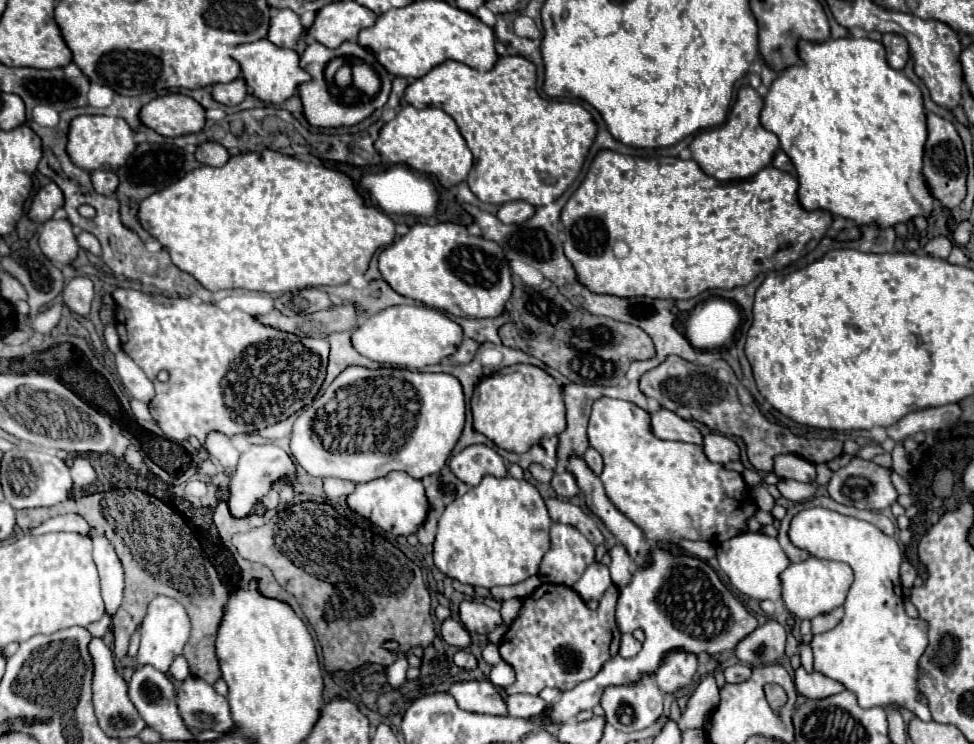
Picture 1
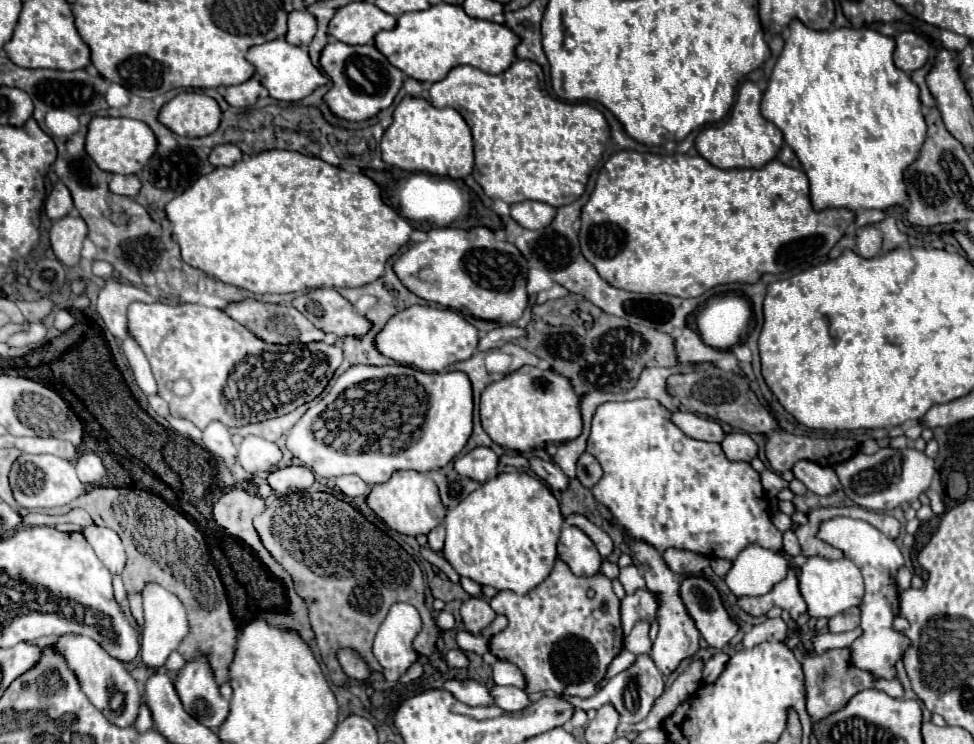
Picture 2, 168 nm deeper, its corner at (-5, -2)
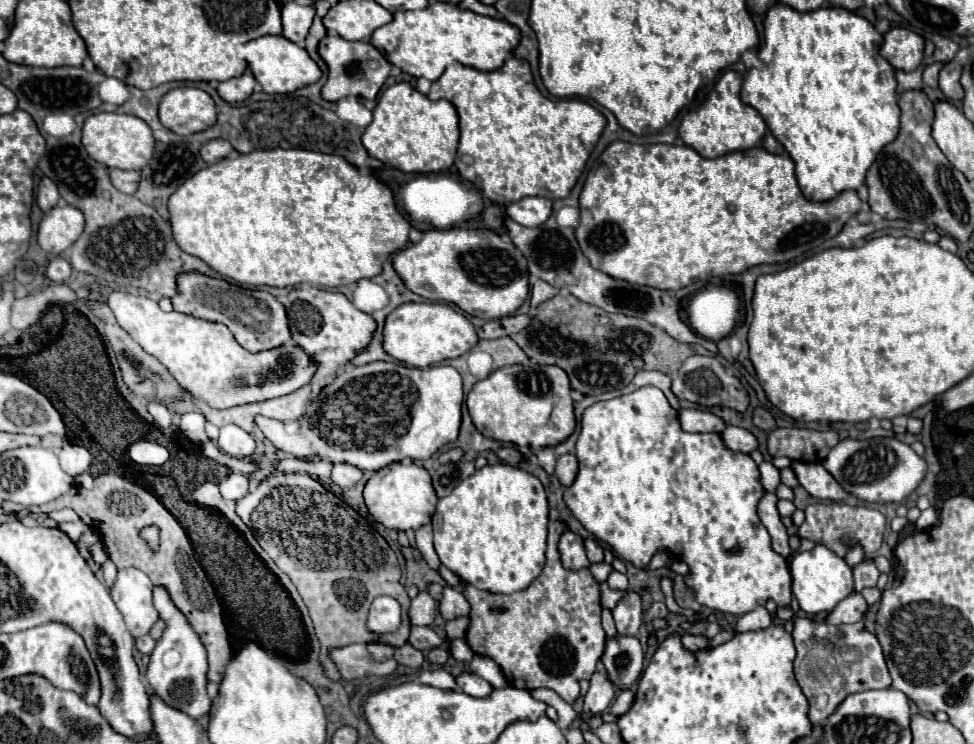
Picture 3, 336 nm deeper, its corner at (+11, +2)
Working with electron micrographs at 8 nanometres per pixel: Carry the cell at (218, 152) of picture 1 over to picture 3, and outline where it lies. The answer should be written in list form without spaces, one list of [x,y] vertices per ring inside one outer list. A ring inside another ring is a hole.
[[[210,140],[208,144],[204,144],[204,146],[202,146],[200,154],[202,154],[204,162],[214,164],[214,162],[218,162],[218,160],[226,158],[232,150],[234,150],[234,148],[232,148],[232,144],[230,144],[228,140]]]

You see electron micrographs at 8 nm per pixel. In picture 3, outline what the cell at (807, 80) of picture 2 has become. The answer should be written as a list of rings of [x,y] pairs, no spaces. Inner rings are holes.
[[[774,4],[770,6],[766,18],[764,18],[764,46],[758,50],[758,58],[766,64],[766,70],[756,70],[752,68],[748,72],[748,76],[744,78],[742,84],[742,100],[746,104],[750,104],[752,108],[756,108],[760,112],[760,116],[764,118],[764,122],[768,124],[770,132],[776,136],[776,140],[788,150],[788,154],[792,156],[792,160],[796,162],[796,178],[800,184],[800,190],[804,192],[804,196],[812,202],[824,202],[830,200],[834,196],[838,196],[842,190],[858,190],[864,180],[866,180],[866,172],[872,166],[872,162],[876,160],[878,152],[892,142],[892,138],[896,138],[898,130],[900,130],[900,108],[896,104],[896,78],[894,78],[894,68],[880,56],[880,46],[882,46],[884,38],[882,34],[862,16],[846,10],[846,8],[818,8],[812,12],[798,12],[786,4]]]

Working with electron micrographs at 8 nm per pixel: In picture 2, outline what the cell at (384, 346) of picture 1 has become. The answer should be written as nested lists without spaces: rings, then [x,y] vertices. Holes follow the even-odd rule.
[[[410,306],[394,314],[376,334],[376,348],[380,354],[422,372],[442,372],[446,366],[470,358],[476,352],[476,344],[478,330],[458,312],[441,306]]]

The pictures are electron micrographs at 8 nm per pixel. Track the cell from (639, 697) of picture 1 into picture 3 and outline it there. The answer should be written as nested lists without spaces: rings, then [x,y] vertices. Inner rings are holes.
[[[620,634],[610,638],[606,642],[602,662],[618,690],[632,686],[640,678],[644,668],[644,652],[638,638]]]

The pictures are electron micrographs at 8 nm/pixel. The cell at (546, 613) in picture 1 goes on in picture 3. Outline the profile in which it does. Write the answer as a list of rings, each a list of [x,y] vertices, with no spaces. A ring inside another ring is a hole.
[[[562,520],[550,522],[548,530],[548,550],[546,550],[546,566],[542,574],[526,588],[514,594],[494,594],[486,590],[478,590],[472,584],[462,584],[462,594],[472,606],[470,624],[466,630],[468,646],[482,656],[492,658],[506,676],[510,686],[522,690],[534,688],[550,688],[558,692],[568,704],[574,704],[580,696],[578,680],[588,680],[594,670],[596,662],[600,660],[606,644],[606,634],[600,624],[600,588],[590,570],[566,570],[560,562],[558,554],[558,540],[568,530]]]

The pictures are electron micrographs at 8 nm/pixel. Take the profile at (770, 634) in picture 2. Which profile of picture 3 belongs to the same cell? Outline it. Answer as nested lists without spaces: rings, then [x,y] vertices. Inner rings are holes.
[[[756,606],[756,610],[744,614],[738,622],[736,622],[736,632],[748,632],[748,630],[762,630],[768,628],[772,624],[772,616],[768,614],[768,610],[764,606]]]

